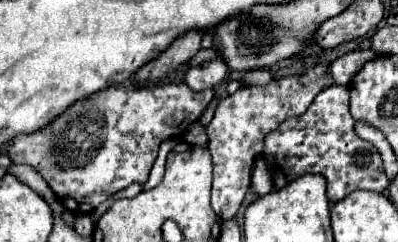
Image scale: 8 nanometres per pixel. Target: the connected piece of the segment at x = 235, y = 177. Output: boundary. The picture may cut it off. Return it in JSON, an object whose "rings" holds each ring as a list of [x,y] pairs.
{"rings":[[[316,64],[306,68],[302,74],[282,76],[266,86],[240,86],[238,92],[220,100],[212,122],[206,128],[208,150],[214,162],[214,184],[212,184],[212,208],[216,216],[228,220],[236,216],[252,176],[254,158],[264,150],[264,136],[280,122],[292,116],[300,116],[314,102],[316,94],[334,84],[330,76],[330,64]]]}

